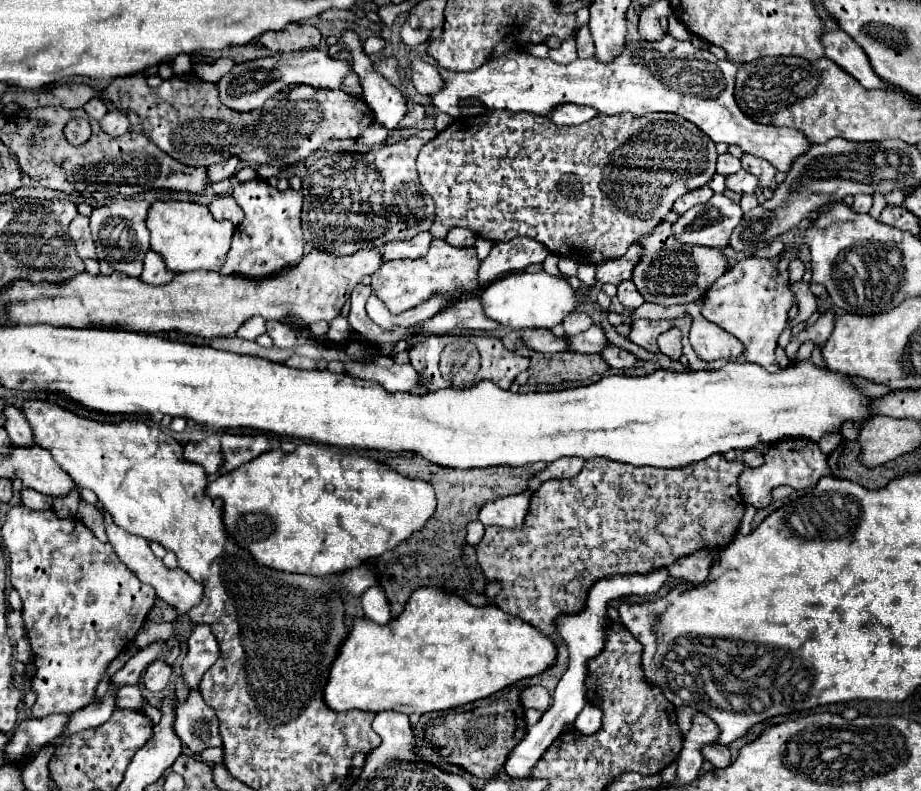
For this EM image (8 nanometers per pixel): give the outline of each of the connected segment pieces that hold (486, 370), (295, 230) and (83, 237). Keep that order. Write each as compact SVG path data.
M483 336L481 350L481 370L477 374L479 380L493 380L499 388L509 388L515 376L529 366L529 358L519 356L517 352L511 352L503 346L501 338L495 336Z
M267 180L237 182L231 196L243 208L245 218L237 226L231 250L225 264L221 266L221 276L245 276L251 280L261 280L265 276L275 276L289 266L297 266L303 258L303 232L301 232L301 190L277 190Z
M77 214L73 222L69 224L69 236L75 244L75 252L79 258L95 258L95 244L89 232L89 218L83 214Z

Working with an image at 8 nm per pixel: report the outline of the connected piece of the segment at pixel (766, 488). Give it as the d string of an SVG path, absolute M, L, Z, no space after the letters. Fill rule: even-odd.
M785 438L775 444L765 454L765 462L761 468L745 468L739 476L739 488L743 494L743 500L747 504L753 504L756 509L762 509L771 502L771 490L779 484L787 484L795 490L803 490L809 486L815 486L819 478L829 474L827 458L819 450L817 442L807 440L807 438Z

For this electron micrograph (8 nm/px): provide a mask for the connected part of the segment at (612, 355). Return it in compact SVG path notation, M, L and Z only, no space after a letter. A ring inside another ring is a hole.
M611 344L609 348L605 348L605 350L601 352L601 356L605 358L605 362L607 362L611 368L619 368L619 370L635 368L637 362L639 362L631 352L627 352L627 350L619 348L619 346L613 346L613 344Z

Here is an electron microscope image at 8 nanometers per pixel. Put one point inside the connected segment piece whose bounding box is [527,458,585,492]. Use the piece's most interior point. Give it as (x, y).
(562, 468)

